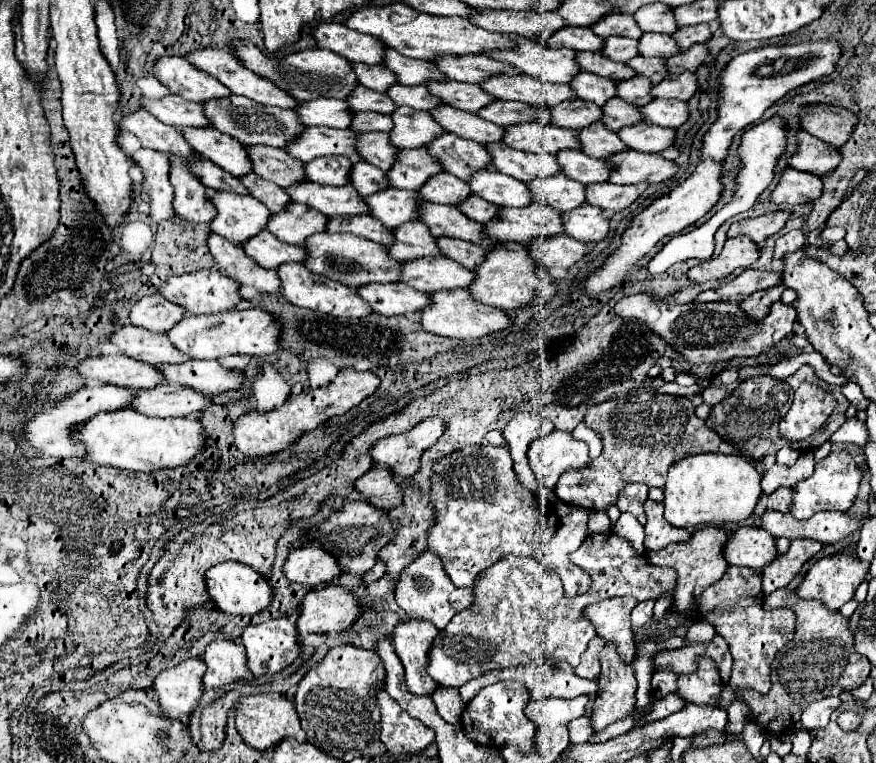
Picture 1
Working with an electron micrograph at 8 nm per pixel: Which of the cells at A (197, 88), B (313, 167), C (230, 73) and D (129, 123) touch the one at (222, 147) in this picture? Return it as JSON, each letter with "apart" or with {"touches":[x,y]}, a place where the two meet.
{"A":"apart","B":"apart","C":"apart","D":{"touches":[188,142]}}

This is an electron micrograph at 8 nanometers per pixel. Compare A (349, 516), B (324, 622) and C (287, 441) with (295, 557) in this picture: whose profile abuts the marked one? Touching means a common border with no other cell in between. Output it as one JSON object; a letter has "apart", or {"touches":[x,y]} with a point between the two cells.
{"A":{"touches":[328,552]},"B":{"touches":[323,585]},"C":"apart"}

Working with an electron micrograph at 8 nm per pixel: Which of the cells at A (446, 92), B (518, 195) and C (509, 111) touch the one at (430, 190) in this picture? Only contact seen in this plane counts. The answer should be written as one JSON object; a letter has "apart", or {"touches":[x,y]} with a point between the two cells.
{"A":"apart","B":{"touches":[470,187]},"C":"apart"}

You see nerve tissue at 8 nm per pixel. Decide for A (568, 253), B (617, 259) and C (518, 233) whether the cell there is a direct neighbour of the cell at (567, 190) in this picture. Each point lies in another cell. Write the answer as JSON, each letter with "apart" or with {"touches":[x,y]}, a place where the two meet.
{"A":"apart","B":"apart","C":{"touches":[548,204]}}

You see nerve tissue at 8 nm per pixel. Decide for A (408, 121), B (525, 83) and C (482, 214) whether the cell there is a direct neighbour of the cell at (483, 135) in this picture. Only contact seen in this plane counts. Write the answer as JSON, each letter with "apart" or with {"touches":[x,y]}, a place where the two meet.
{"A":{"touches":[438,122]},"B":"apart","C":"apart"}

